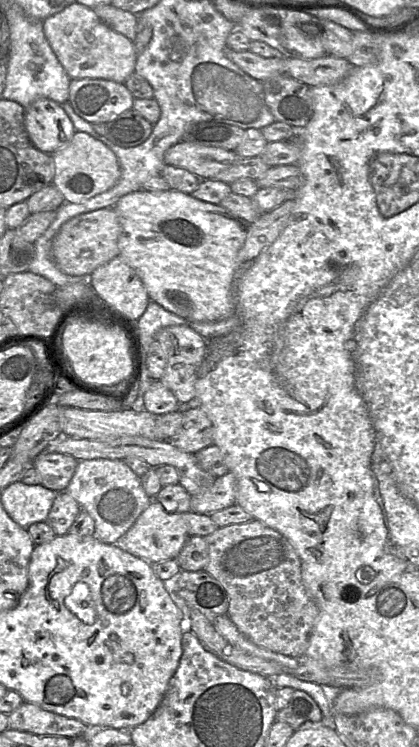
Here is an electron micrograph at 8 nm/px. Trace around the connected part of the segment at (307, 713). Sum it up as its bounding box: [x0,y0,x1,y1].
[276,689,325,731]

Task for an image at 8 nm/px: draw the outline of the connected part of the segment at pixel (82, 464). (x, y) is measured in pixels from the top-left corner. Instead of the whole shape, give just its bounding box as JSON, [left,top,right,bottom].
[65,459,152,544]

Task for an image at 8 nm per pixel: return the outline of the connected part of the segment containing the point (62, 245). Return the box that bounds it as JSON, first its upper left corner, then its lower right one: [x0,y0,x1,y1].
[52,207,121,277]

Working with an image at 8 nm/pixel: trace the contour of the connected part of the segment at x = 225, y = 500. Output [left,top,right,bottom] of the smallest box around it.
[191,473,236,514]

